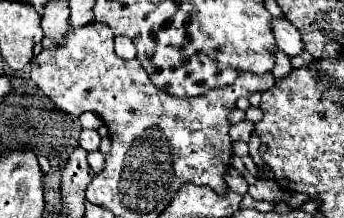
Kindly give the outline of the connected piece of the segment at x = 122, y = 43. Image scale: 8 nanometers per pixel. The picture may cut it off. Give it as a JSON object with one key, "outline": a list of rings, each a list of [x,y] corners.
{"outline":[[[118,36],[114,39],[114,49],[116,54],[125,60],[136,57],[136,47],[128,37]]]}

